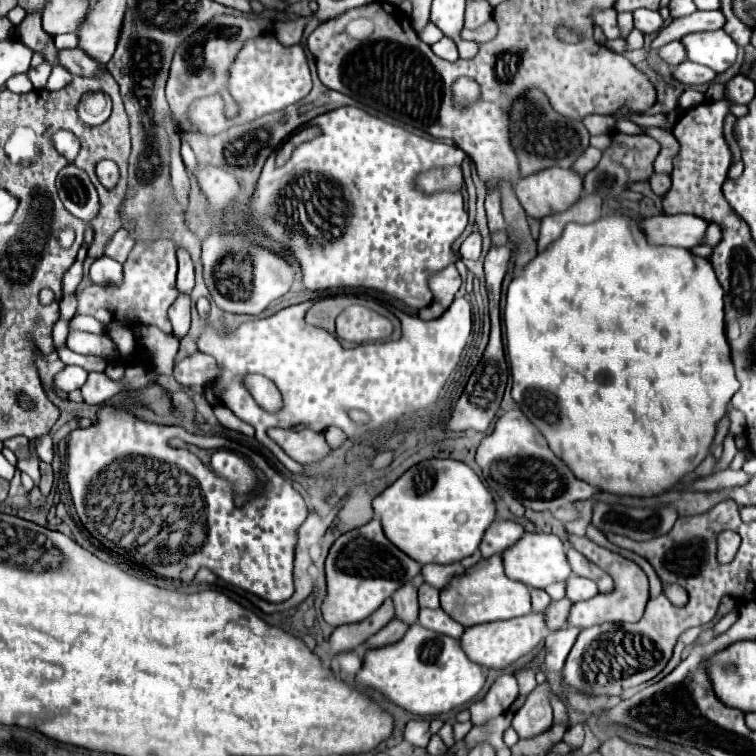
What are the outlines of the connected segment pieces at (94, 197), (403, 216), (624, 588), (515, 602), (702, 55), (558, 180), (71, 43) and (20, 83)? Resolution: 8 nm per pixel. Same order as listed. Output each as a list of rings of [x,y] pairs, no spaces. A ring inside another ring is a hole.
[[[68,164],[66,168],[62,168],[56,178],[56,188],[64,208],[76,218],[90,222],[98,214],[100,204],[96,188],[90,182],[88,174],[78,166]]]
[[[342,106],[342,108],[338,108],[338,110],[332,110],[332,112],[328,112],[328,114],[322,114],[322,116],[318,116],[316,120],[312,120],[312,124],[314,126],[318,126],[320,128],[320,136],[318,138],[314,138],[314,140],[310,140],[310,142],[306,142],[306,144],[302,144],[302,146],[298,146],[296,150],[294,150],[294,154],[292,154],[292,158],[284,164],[284,166],[274,166],[274,162],[272,162],[272,166],[268,164],[264,170],[262,170],[262,176],[260,176],[260,180],[258,180],[258,186],[256,186],[256,192],[254,192],[254,198],[252,198],[252,202],[250,202],[250,212],[252,212],[252,216],[254,216],[254,220],[258,222],[258,226],[264,230],[264,234],[268,234],[270,238],[274,238],[274,240],[278,240],[278,242],[282,242],[286,248],[290,248],[292,252],[294,252],[294,256],[298,258],[298,262],[300,262],[300,266],[302,266],[302,272],[304,272],[304,286],[306,288],[310,288],[310,290],[328,290],[328,288],[372,288],[372,290],[380,290],[380,292],[384,292],[384,294],[390,294],[392,298],[396,298],[396,300],[400,300],[400,302],[404,302],[406,306],[418,306],[418,308],[424,308],[424,306],[430,306],[432,304],[432,292],[430,292],[430,288],[428,288],[428,280],[430,280],[430,276],[432,274],[436,274],[436,272],[440,272],[440,270],[444,269],[448,265],[455,263],[454,253],[452,250],[452,244],[454,244],[454,240],[464,232],[464,228],[466,228],[468,224],[468,213],[465,210],[465,202],[464,196],[460,196],[462,192],[454,192],[454,190],[442,190],[442,192],[434,192],[434,194],[424,194],[424,192],[420,192],[420,190],[414,190],[414,180],[422,174],[422,172],[428,172],[428,170],[432,170],[432,168],[448,168],[448,166],[458,166],[462,160],[464,160],[464,152],[460,150],[460,148],[456,148],[456,146],[450,146],[450,144],[444,144],[444,142],[438,142],[438,140],[426,140],[426,138],[422,138],[422,136],[416,136],[416,134],[412,134],[412,132],[408,132],[408,130],[404,130],[404,128],[400,128],[400,126],[394,126],[394,124],[388,124],[388,122],[384,122],[384,120],[380,120],[380,118],[376,118],[376,116],[372,116],[372,114],[368,114],[368,112],[364,112],[364,110],[360,110],[360,108],[356,108],[356,106]],[[308,206],[312,206],[312,210],[314,210],[314,214],[310,216],[310,212],[306,214],[306,208]]]
[[[566,532],[566,536],[568,536],[572,548],[580,550],[590,562],[598,564],[598,568],[606,570],[614,580],[614,590],[610,594],[598,594],[594,598],[586,600],[586,602],[574,602],[572,612],[568,616],[568,624],[578,626],[578,628],[588,628],[588,626],[594,626],[594,624],[604,624],[604,622],[620,622],[620,624],[622,622],[638,622],[642,618],[646,602],[648,602],[648,578],[646,578],[644,570],[636,562],[594,544],[586,536],[578,538],[570,532]]]
[[[490,556],[480,560],[476,566],[468,568],[462,576],[456,576],[450,580],[446,588],[440,592],[440,604],[442,610],[452,616],[456,622],[460,622],[464,628],[482,624],[482,622],[496,622],[496,620],[510,620],[516,616],[530,614],[530,588],[522,582],[510,580],[504,574],[502,558]]]
[[[724,30],[686,34],[682,38],[682,44],[686,48],[686,58],[690,62],[708,66],[718,74],[728,70],[738,54],[738,46]]]
[[[548,168],[518,180],[514,192],[526,214],[542,220],[552,212],[564,212],[580,198],[582,176],[570,168]]]
[[[60,34],[54,38],[56,48],[76,48],[78,46],[78,36],[76,34]]]
[[[16,74],[16,76],[12,76],[12,78],[6,82],[6,88],[12,90],[12,92],[30,92],[34,86],[32,86],[32,82],[28,80],[26,74]]]

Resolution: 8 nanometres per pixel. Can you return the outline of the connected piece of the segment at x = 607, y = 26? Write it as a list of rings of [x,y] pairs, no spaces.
[[[610,8],[610,10],[594,10],[592,12],[594,16],[594,22],[604,30],[606,38],[612,40],[612,38],[618,38],[618,24],[616,24],[616,12]]]

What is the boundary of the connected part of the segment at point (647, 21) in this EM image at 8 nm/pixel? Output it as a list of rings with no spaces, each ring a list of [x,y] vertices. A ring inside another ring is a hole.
[[[634,10],[632,16],[634,16],[634,28],[638,28],[644,34],[658,32],[664,24],[662,16],[656,10]]]

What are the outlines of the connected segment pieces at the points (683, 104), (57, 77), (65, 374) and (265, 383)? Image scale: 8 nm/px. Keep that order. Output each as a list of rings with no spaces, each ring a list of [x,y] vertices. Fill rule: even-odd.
[[[686,88],[686,90],[680,94],[680,98],[678,98],[678,108],[690,110],[690,108],[702,104],[702,102],[704,102],[704,94],[700,94],[700,92],[694,90],[694,88]]]
[[[56,66],[56,68],[52,68],[50,80],[48,80],[48,84],[46,84],[46,90],[60,90],[60,88],[68,86],[70,80],[72,80],[72,74],[70,74],[66,68]]]
[[[64,366],[56,376],[54,376],[54,388],[62,392],[72,392],[84,386],[88,378],[88,372],[80,366]]]
[[[250,374],[244,376],[244,386],[248,388],[248,392],[252,394],[252,398],[268,412],[276,412],[282,406],[282,396],[278,392],[278,388],[264,376],[260,374]]]

